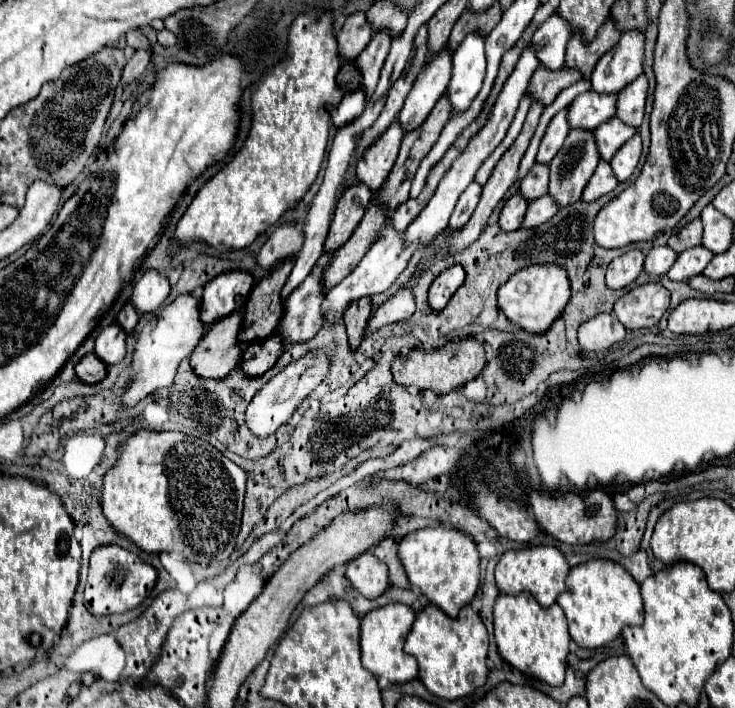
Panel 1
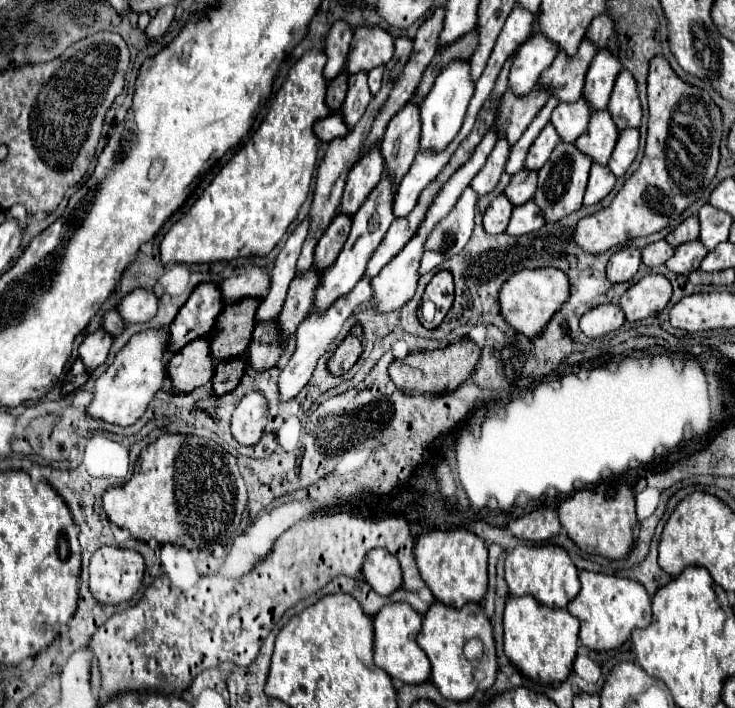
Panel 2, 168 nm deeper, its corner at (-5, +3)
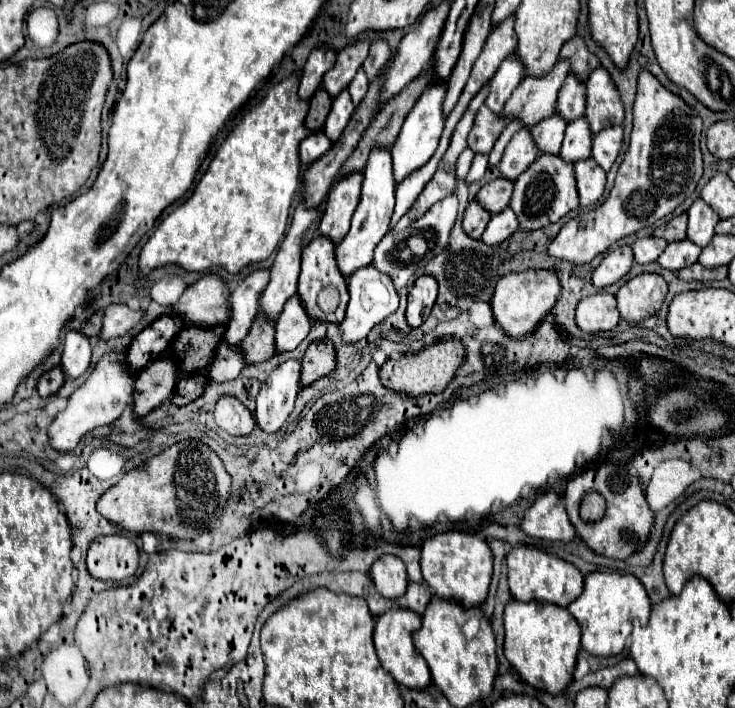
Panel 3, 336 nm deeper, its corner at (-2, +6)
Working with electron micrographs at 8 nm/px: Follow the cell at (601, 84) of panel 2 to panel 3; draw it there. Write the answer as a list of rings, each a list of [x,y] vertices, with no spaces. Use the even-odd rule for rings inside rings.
[[[569,74],[567,82],[563,84],[563,90],[559,94],[557,114],[561,114],[567,122],[571,122],[585,114],[585,106],[587,106],[585,80],[581,80],[577,74]]]

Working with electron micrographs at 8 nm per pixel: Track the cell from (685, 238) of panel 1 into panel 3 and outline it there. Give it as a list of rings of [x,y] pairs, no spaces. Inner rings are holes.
[[[687,214],[675,216],[667,226],[663,226],[657,232],[661,238],[665,238],[667,242],[677,242],[677,240],[685,240],[687,238]]]

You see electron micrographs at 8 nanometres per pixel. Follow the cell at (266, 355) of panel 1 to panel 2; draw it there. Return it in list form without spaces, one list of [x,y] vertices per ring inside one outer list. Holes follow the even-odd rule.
[[[236,357],[230,361],[218,361],[216,369],[214,369],[214,377],[212,377],[212,395],[222,397],[222,395],[234,391],[234,387],[240,383],[244,371],[246,371],[246,363],[242,357]]]

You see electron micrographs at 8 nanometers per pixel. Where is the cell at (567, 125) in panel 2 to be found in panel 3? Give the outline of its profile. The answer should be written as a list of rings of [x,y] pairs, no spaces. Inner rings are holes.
[[[553,114],[551,118],[545,118],[537,126],[533,126],[531,134],[543,154],[545,152],[559,154],[561,142],[565,138],[565,128],[567,128],[567,122],[563,122],[563,118],[559,114]]]

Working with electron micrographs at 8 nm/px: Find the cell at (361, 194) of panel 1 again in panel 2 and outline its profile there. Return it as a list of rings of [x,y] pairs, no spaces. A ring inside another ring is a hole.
[[[336,215],[326,233],[320,237],[314,249],[314,269],[326,271],[342,251],[342,245],[350,233],[350,219],[348,215]]]

